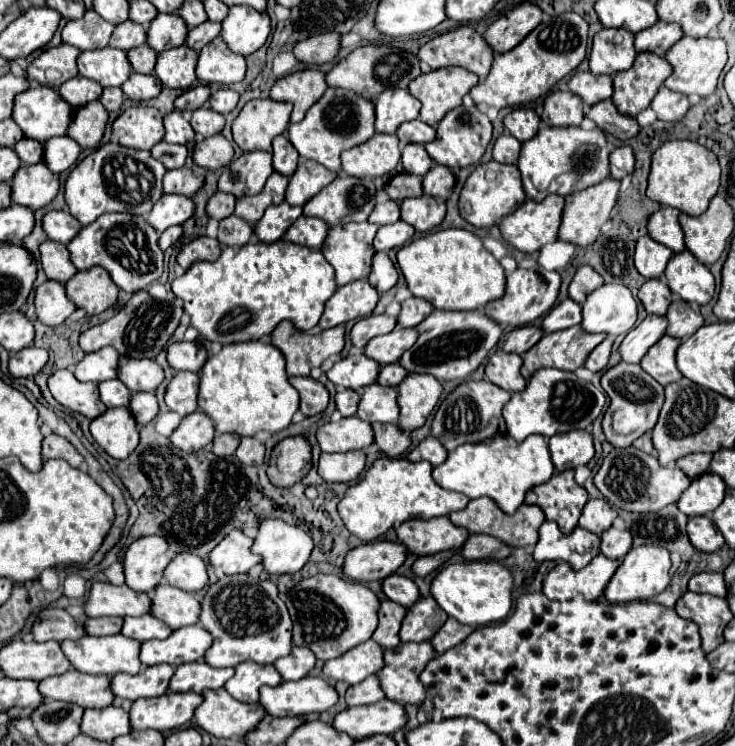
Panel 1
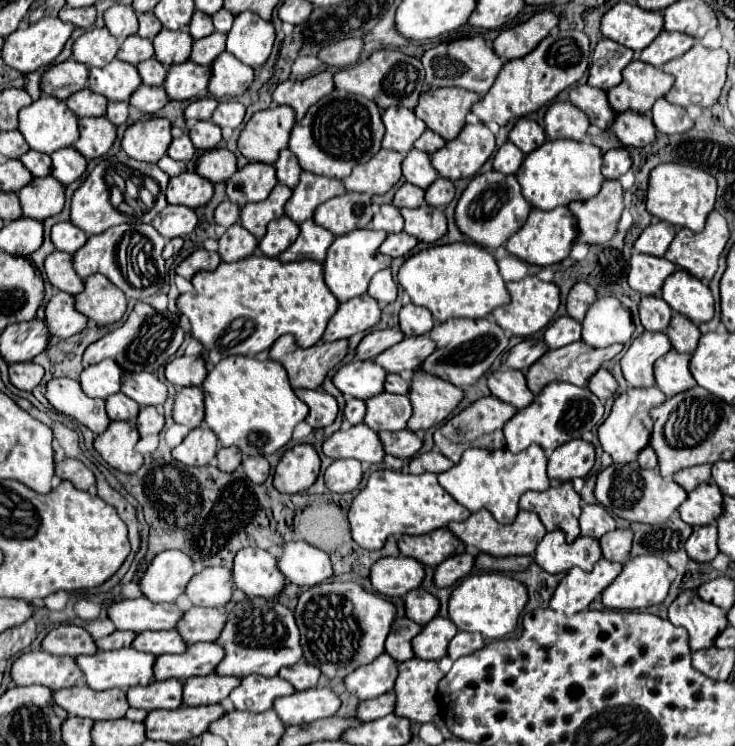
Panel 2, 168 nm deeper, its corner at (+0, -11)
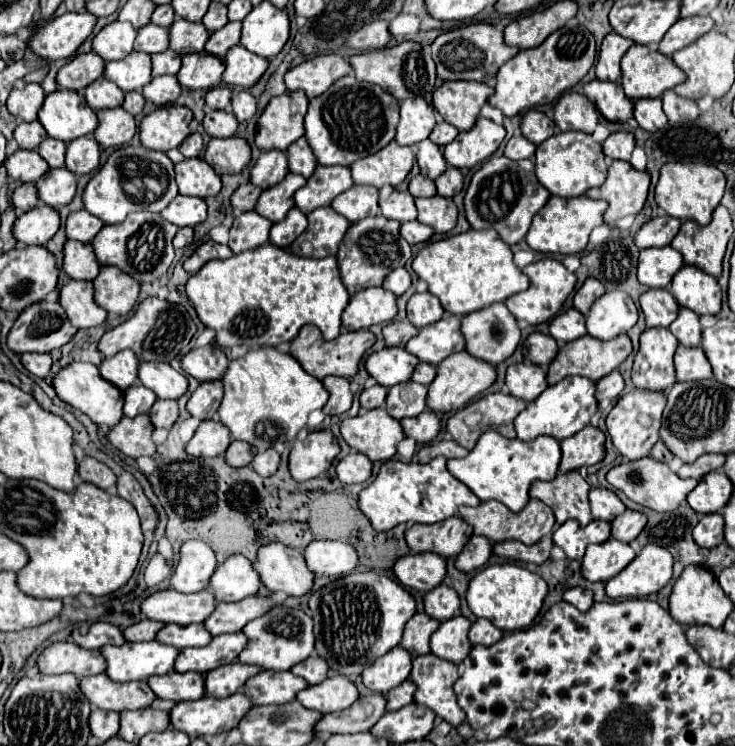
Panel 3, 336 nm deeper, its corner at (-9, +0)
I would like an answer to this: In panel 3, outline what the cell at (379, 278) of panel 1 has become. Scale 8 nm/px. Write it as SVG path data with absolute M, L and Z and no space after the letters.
M396 268L394 272L390 272L390 274L384 278L382 288L394 292L396 296L402 296L402 294L408 290L410 282L412 282L412 278L410 278L410 274L406 272L406 268Z

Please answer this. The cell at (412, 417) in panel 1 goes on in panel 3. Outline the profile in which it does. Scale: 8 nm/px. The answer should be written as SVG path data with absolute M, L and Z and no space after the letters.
M456 352L450 354L446 360L442 360L436 366L436 378L432 380L432 384L428 386L428 398L426 398L426 406L436 412L436 414L446 414L446 412L456 412L460 408L464 408L472 398L476 398L480 392L484 392L492 382L496 380L496 370L494 366L482 362L482 360L474 360L470 358L470 354L466 352Z

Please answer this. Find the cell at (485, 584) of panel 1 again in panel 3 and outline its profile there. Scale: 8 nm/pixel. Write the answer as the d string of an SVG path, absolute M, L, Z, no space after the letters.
M494 564L486 566L470 580L466 602L476 618L486 618L504 632L514 632L514 630L524 630L532 624L532 620L542 608L546 592L548 586L538 574L516 564Z

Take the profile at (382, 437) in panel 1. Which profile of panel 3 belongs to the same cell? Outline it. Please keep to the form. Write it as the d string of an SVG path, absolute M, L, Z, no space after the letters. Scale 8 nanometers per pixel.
M424 410L416 418L402 418L400 424L404 428L404 434L408 438L414 438L418 444L432 442L440 432L440 420L432 410Z

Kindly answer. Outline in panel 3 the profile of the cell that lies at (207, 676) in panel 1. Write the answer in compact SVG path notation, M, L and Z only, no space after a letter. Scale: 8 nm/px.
M232 662L232 664L224 664L220 668L214 668L206 674L206 694L214 696L214 698L226 698L234 692L238 692L244 682L258 674L262 668L258 666L248 666L248 664L240 664L240 662Z

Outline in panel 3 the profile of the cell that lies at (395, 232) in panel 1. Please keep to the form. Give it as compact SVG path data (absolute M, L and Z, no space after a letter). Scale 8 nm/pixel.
M412 220L412 222L404 222L402 228L400 228L400 236L408 242L408 244L420 244L420 242L426 242L430 236L434 234L434 230L418 220Z

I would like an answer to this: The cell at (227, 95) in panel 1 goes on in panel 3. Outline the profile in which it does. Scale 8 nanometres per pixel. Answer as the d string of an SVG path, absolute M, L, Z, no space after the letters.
M240 90L232 96L232 112L238 122L250 120L256 114L256 98L248 90Z

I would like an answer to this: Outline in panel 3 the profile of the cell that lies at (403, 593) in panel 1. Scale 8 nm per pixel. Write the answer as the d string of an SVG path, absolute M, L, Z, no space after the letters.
M440 584L436 586L434 590L426 592L424 596L424 610L428 616L444 622L448 618L452 618L460 608L460 600L458 600L458 594L448 588L446 584Z

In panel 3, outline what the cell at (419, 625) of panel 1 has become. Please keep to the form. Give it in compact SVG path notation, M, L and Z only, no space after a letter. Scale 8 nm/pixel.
M460 614L442 622L440 628L430 638L432 654L436 654L442 660L452 660L454 664L460 664L472 648L468 640L468 630L470 620Z

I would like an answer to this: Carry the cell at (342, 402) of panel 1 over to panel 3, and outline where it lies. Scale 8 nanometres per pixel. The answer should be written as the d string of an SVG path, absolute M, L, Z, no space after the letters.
M376 384L372 388L366 388L362 394L360 394L360 406L366 408L366 410L372 410L372 408L380 408L384 404L384 398L386 398L386 388Z

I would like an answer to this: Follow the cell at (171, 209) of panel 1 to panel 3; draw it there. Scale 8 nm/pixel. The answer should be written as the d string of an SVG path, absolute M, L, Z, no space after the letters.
M178 194L162 212L168 222L176 226L196 226L206 220L206 202L202 198L190 198Z

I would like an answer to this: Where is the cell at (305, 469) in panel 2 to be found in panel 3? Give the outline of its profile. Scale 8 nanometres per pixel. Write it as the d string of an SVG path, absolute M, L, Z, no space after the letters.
M310 432L304 442L296 442L290 452L290 474L294 480L304 482L318 478L328 470L332 460L338 456L340 446L332 432Z

